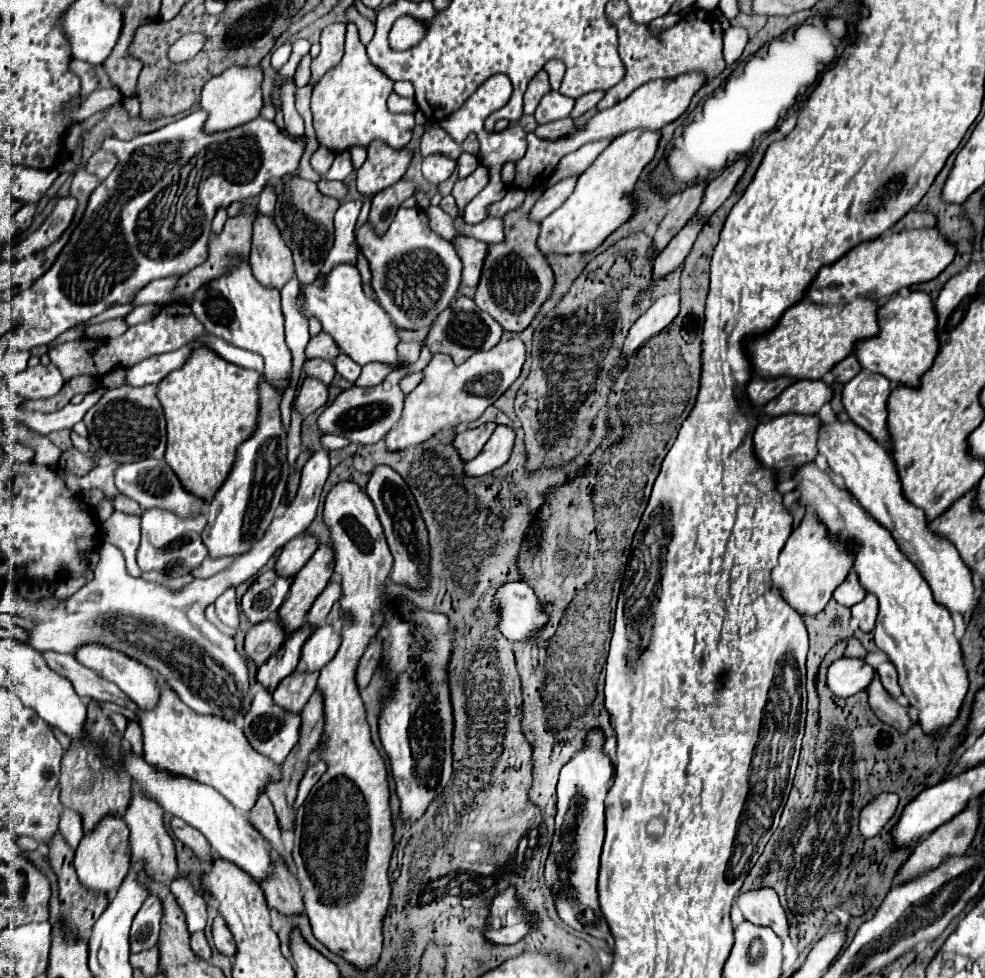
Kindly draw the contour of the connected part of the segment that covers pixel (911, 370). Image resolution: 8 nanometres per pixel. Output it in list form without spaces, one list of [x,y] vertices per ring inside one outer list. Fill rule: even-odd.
[[[912,291],[908,297],[894,297],[884,303],[878,311],[880,335],[860,341],[856,345],[856,357],[862,369],[870,373],[880,373],[894,383],[906,387],[918,387],[922,375],[932,367],[936,353],[940,349],[938,341],[938,315],[930,295],[922,291]]]

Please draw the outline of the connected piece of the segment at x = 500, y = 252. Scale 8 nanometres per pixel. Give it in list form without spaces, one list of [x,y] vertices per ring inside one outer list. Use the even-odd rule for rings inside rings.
[[[544,187],[530,189],[524,205],[504,215],[506,239],[504,243],[490,245],[488,261],[484,263],[482,279],[476,289],[476,297],[474,297],[476,305],[482,311],[490,313],[502,325],[504,331],[512,331],[512,333],[520,333],[532,323],[540,307],[550,299],[554,291],[554,283],[556,283],[554,271],[548,265],[548,259],[536,247],[540,223],[528,217],[530,209],[534,207],[534,203],[540,199],[542,193],[544,193]]]

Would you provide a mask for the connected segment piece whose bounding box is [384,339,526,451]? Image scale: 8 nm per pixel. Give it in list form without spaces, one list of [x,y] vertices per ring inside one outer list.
[[[520,339],[500,341],[488,351],[474,353],[466,363],[454,365],[450,355],[434,355],[430,365],[424,369],[424,381],[406,395],[404,415],[396,429],[392,429],[384,441],[390,451],[400,451],[404,447],[422,443],[436,431],[448,427],[458,427],[460,423],[470,423],[478,419],[488,405],[492,405],[522,373],[526,361],[526,345]]]

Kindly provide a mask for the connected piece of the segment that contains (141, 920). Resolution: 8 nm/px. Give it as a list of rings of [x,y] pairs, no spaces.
[[[150,895],[134,917],[130,931],[132,953],[150,949],[158,943],[160,937],[160,921],[162,921],[162,901],[158,895]]]

